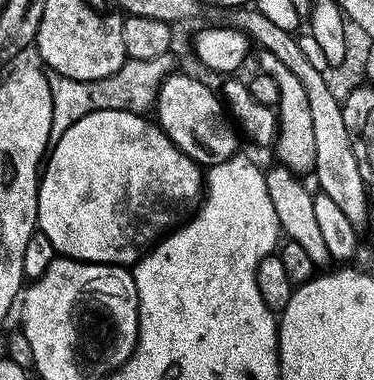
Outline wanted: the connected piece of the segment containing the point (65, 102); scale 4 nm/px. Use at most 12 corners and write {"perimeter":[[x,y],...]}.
{"perimeter":[[128,60],[92,82],[48,73],[52,143],[90,114],[146,115],[176,69]]}

